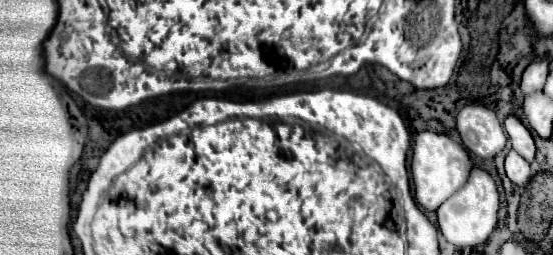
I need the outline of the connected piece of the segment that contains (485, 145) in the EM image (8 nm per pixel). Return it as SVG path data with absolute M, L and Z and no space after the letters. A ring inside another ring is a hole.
M469 104L457 114L457 130L465 148L479 158L495 158L507 144L497 114L481 104Z

